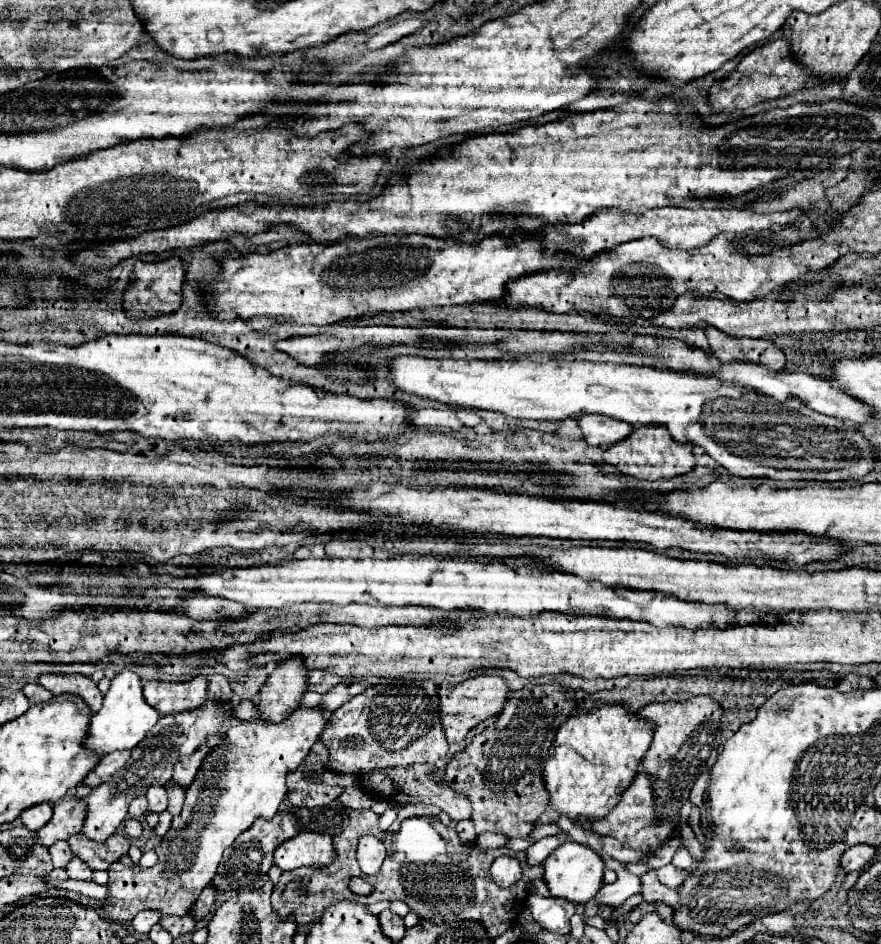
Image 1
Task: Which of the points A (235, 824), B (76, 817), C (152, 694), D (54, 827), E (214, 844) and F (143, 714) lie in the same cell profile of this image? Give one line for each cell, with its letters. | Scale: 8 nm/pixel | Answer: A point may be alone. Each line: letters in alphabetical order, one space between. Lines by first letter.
A E
B D
C
F

